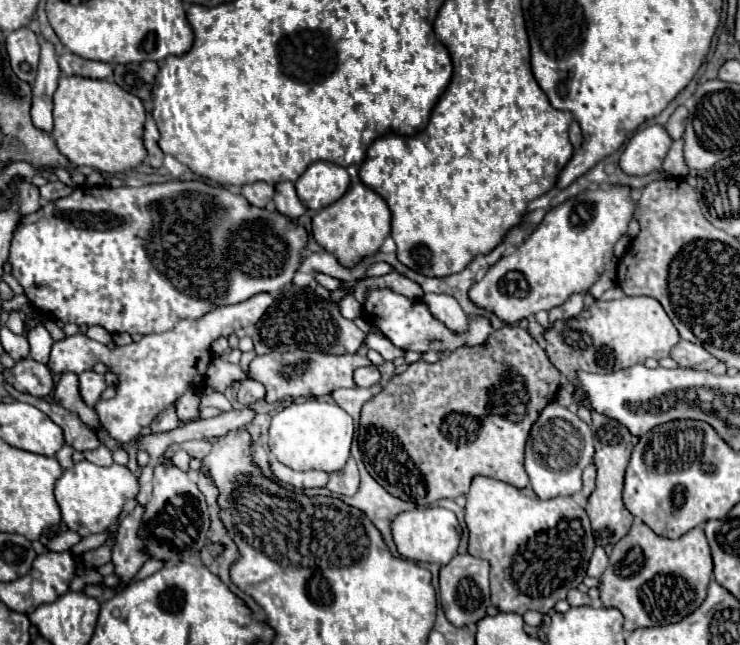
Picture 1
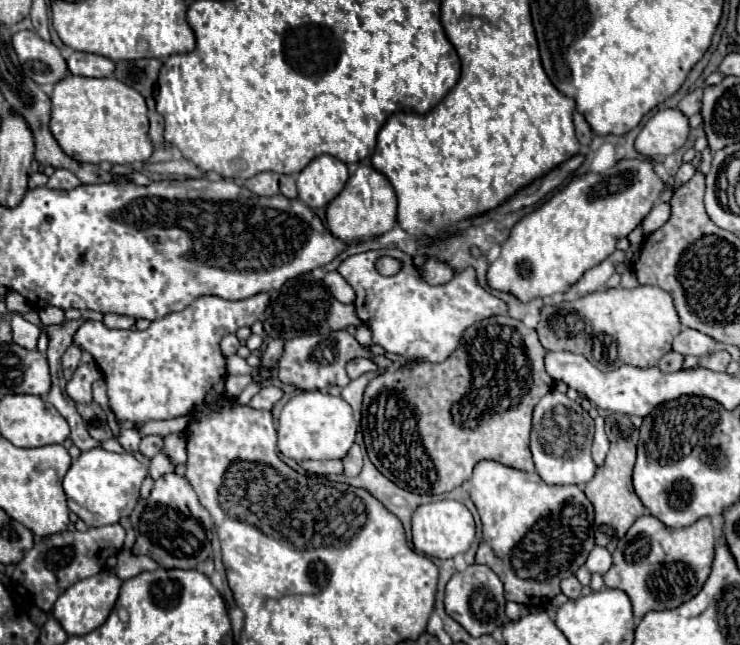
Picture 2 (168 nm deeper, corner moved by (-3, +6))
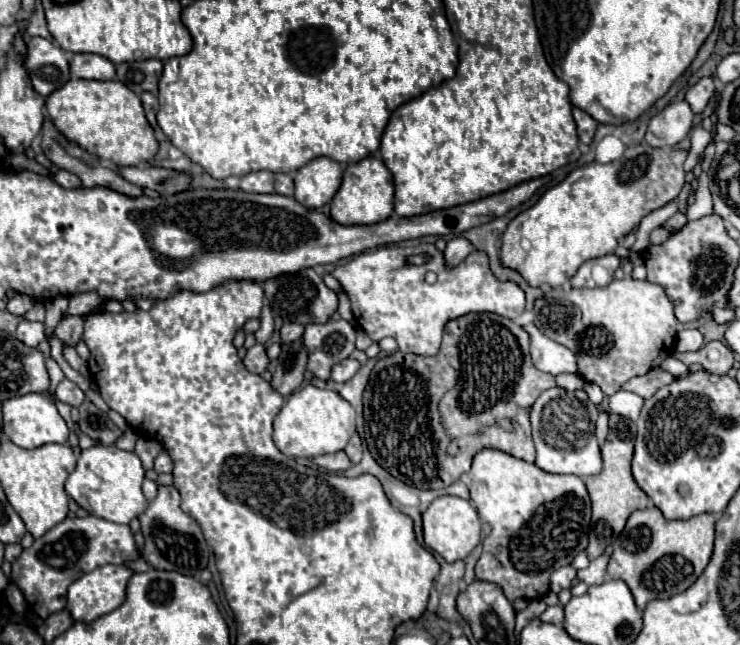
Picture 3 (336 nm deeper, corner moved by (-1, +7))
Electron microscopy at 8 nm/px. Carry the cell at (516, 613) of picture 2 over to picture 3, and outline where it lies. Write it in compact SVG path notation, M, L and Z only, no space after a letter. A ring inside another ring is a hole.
M560 605L547 607L540 619L543 622L553 623L555 625L562 626L564 621L563 607Z

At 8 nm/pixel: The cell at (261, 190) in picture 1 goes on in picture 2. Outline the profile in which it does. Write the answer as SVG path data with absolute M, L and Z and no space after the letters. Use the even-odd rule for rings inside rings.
M259 173L251 179L247 179L243 183L249 191L253 191L255 195L263 195L263 197L273 197L279 193L279 175L277 173Z

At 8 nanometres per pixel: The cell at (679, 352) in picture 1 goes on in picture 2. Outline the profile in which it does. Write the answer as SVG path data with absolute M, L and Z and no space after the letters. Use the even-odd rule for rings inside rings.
M683 329L675 339L673 339L673 351L681 355L707 355L709 349L713 347L713 339L709 335L703 335L695 329Z

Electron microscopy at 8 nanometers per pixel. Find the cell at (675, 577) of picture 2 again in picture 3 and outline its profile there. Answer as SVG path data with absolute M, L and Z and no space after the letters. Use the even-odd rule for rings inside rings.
M657 506L635 510L625 530L613 542L611 562L607 572L611 578L621 578L635 598L639 610L655 598L671 598L685 592L705 570L713 552L715 516L699 514L689 520L665 520Z

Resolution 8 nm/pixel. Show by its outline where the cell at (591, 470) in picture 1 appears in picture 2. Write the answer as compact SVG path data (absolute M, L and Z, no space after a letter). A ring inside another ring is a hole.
M597 417L595 419L595 439L593 439L593 461L597 467L603 467L607 449L609 449L609 441L603 431L603 417Z

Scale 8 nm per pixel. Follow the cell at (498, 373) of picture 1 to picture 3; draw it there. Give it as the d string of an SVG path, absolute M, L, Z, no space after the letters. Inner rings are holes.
M465 314L449 320L443 342L435 356L393 352L377 360L363 394L365 440L371 456L401 482L421 488L447 488L461 474L469 472L473 456L483 448L497 448L515 458L535 462L529 408L547 388L555 386L555 376L539 372L531 364L529 336L523 328L499 314Z

